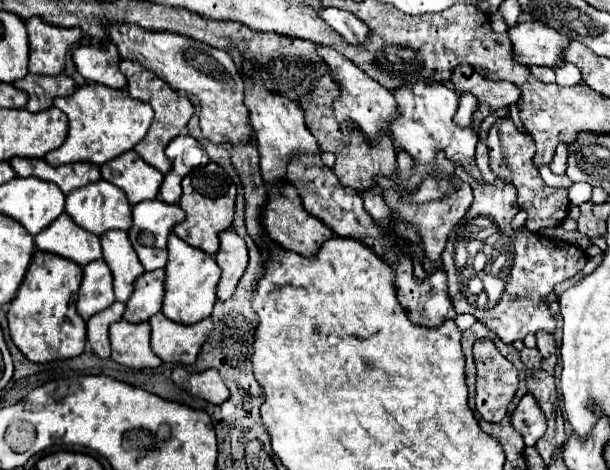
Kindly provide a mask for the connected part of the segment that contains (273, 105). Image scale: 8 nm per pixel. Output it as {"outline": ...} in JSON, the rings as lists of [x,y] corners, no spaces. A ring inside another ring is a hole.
{"outline":[[[244,76],[244,104],[250,112],[250,126],[254,128],[254,136],[260,150],[260,170],[262,178],[270,184],[276,184],[280,178],[286,176],[286,162],[292,152],[318,152],[316,138],[304,124],[304,110],[290,102],[290,98],[282,94],[274,94],[262,86],[262,82],[254,82],[252,78]]]}

